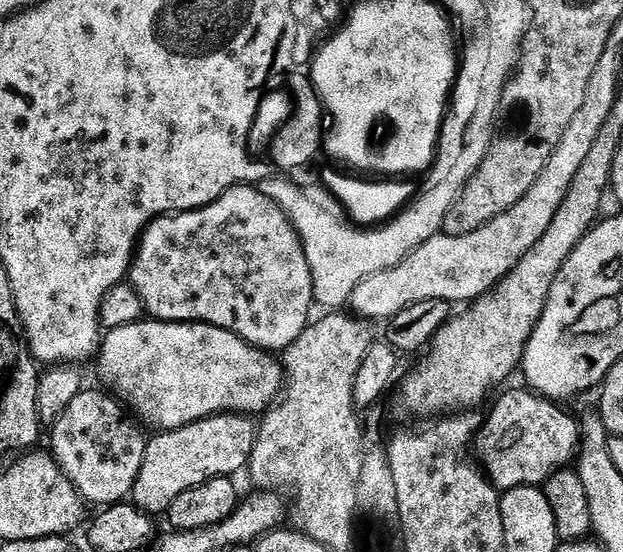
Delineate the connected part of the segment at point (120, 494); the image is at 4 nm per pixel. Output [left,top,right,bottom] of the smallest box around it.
[50,388,146,507]

